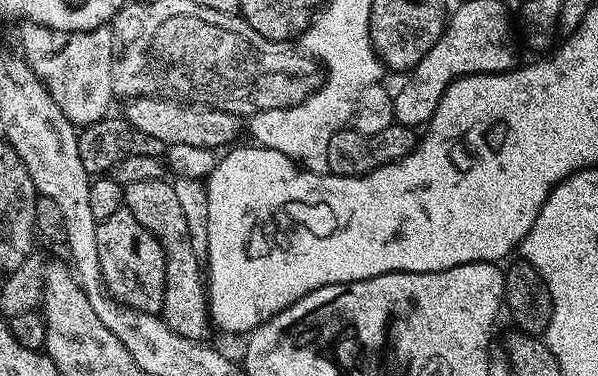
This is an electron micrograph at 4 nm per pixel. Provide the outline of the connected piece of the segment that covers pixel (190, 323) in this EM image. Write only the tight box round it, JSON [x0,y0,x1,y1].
[124,179,211,342]

